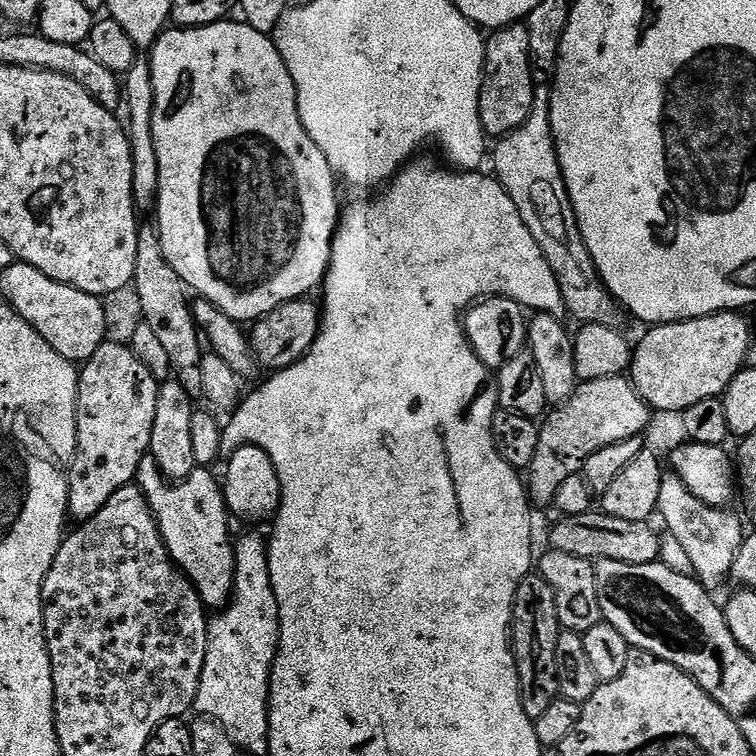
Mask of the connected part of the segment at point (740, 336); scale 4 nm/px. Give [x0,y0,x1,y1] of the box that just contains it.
[630,311,754,413]

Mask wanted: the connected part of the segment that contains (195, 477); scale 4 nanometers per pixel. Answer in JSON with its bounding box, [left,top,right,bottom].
[135,458,234,610]

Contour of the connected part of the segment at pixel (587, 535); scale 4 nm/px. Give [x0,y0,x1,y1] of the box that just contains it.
[551,510,661,564]

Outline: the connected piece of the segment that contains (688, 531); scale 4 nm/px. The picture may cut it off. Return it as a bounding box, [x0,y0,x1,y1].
[658,474,746,590]

